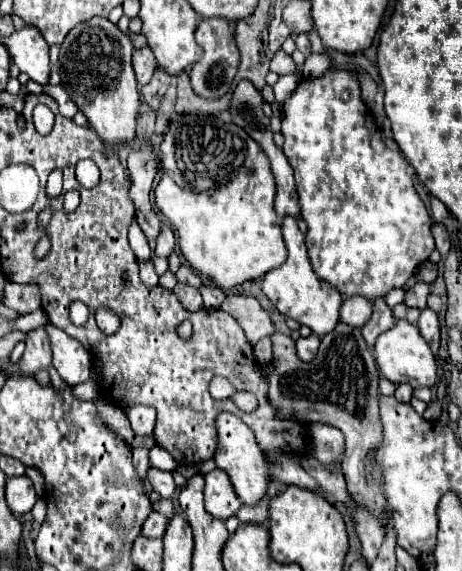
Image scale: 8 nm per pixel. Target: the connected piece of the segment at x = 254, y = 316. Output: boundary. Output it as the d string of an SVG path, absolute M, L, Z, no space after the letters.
M227 295L221 303L221 309L229 313L245 331L245 337L251 345L255 345L261 337L269 337L273 333L273 323L269 313L259 305L255 297L245 295Z

